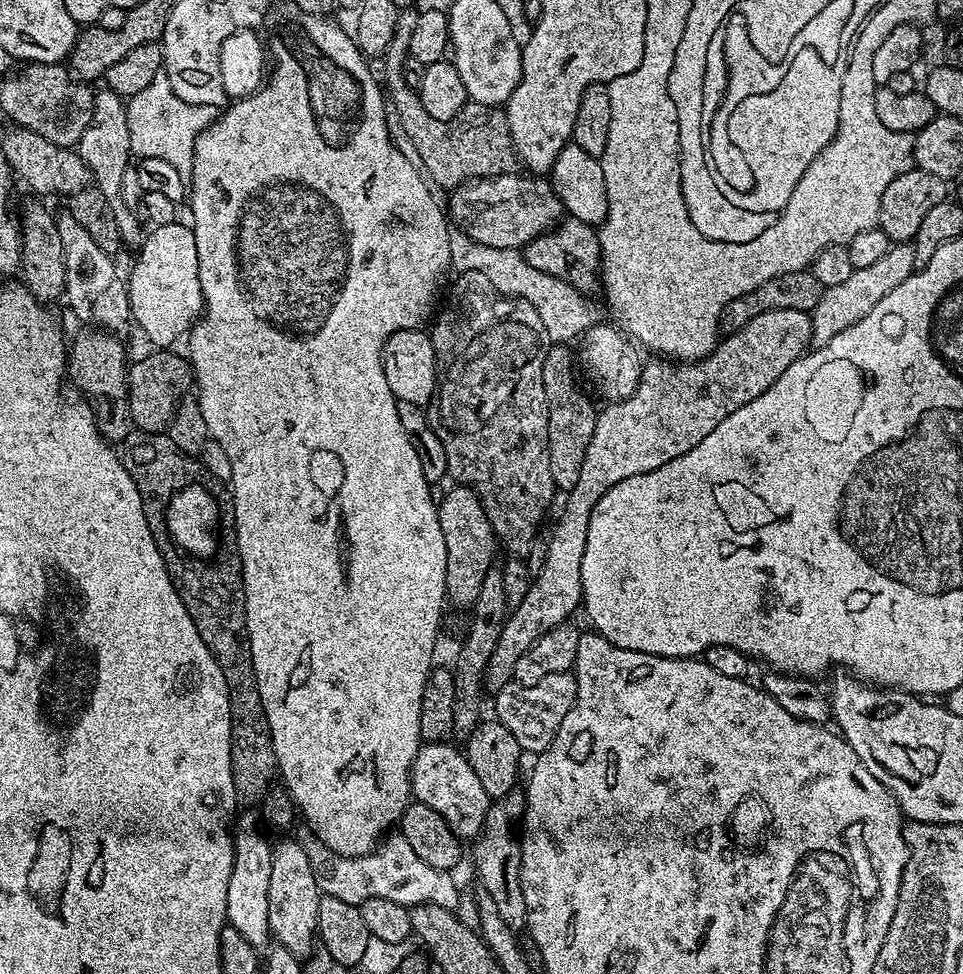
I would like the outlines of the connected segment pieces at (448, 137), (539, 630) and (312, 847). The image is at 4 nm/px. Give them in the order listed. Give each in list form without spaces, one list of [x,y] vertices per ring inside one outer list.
[[[401,11],[398,26],[394,28],[394,38],[390,40],[390,46],[382,57],[384,64],[382,84],[386,89],[386,98],[391,111],[392,108],[396,111],[395,119],[418,150],[424,168],[423,175],[437,189],[440,187],[448,188],[447,190],[455,190],[461,184],[467,184],[477,178],[501,175],[505,171],[504,163],[507,162],[508,155],[511,157],[514,152],[508,114],[503,107],[469,102],[454,118],[449,120],[434,118],[426,111],[426,106],[422,106],[419,91],[408,85],[408,78],[404,75],[404,63],[410,59],[408,55],[410,37],[414,34],[414,22],[418,22],[419,17],[419,11]]]
[[[766,310],[766,314],[758,314],[742,330],[729,332],[717,343],[709,356],[691,362],[673,362],[668,358],[652,358],[640,370],[640,380],[633,393],[624,400],[609,403],[608,409],[601,411],[596,418],[594,438],[590,438],[590,446],[586,446],[586,458],[582,461],[582,478],[578,478],[578,486],[567,489],[568,501],[564,504],[564,513],[556,524],[552,536],[547,537],[549,552],[542,562],[542,570],[538,570],[532,577],[532,585],[526,590],[526,598],[515,605],[507,614],[498,637],[498,644],[494,648],[490,660],[485,668],[483,687],[489,693],[502,691],[514,680],[514,666],[518,666],[518,658],[542,638],[550,630],[560,624],[571,621],[572,611],[579,609],[582,604],[584,587],[582,586],[582,554],[586,554],[586,534],[590,530],[590,518],[594,506],[618,482],[626,478],[634,478],[638,474],[646,474],[650,470],[658,470],[658,466],[666,466],[674,458],[682,458],[714,426],[722,423],[722,418],[730,418],[738,406],[746,406],[746,402],[754,402],[758,394],[770,390],[782,374],[786,374],[786,366],[800,359],[809,351],[812,342],[812,318],[802,310]]]
[[[311,834],[300,836],[298,841],[309,856],[314,880],[325,896],[342,898],[342,902],[357,906],[366,898],[386,898],[405,906],[433,904],[451,909],[455,909],[460,900],[460,892],[451,875],[439,872],[434,866],[426,866],[426,862],[414,854],[410,842],[399,834],[385,835],[379,847],[365,856],[340,856]]]

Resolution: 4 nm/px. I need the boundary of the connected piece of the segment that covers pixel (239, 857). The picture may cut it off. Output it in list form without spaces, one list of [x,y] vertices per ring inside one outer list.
[[[244,811],[234,824],[233,862],[230,882],[227,884],[227,923],[242,933],[251,945],[263,949],[270,940],[268,886],[270,884],[272,846],[258,828],[259,813]]]

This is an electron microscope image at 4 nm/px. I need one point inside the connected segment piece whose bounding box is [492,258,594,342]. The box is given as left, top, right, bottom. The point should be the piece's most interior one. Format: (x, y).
(565, 314)

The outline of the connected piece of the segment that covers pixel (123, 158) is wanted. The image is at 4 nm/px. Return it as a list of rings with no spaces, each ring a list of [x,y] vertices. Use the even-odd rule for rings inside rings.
[[[107,90],[97,91],[95,97],[96,111],[92,114],[92,121],[86,130],[86,134],[82,134],[78,145],[78,153],[89,170],[92,171],[95,191],[104,196],[110,206],[115,231],[120,231],[120,236],[126,243],[136,246],[142,240],[142,231],[140,232],[141,217],[135,211],[128,209],[120,197],[122,176],[130,167],[128,158],[130,159],[133,155],[130,144],[130,131],[127,130],[126,104],[116,93]]]

